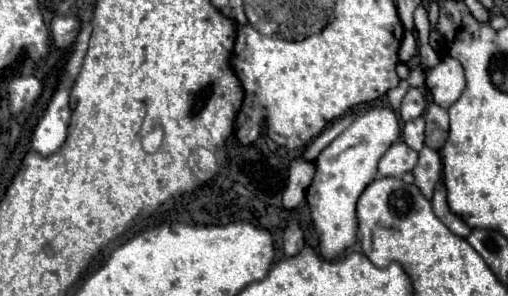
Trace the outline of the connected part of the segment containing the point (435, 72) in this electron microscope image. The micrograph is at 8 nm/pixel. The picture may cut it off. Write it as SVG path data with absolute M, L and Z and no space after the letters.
M444 56L426 74L426 88L432 92L434 102L442 108L450 108L460 98L464 86L466 86L464 70L460 62L450 56Z

